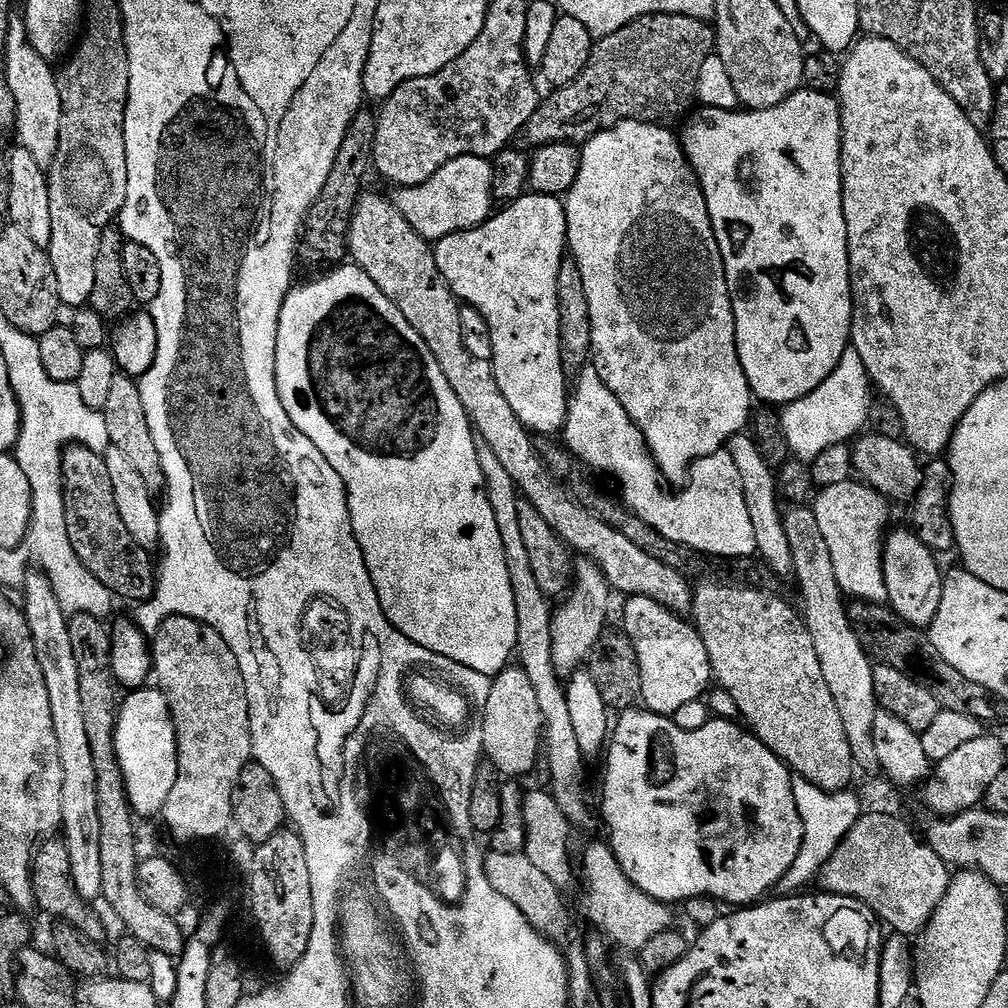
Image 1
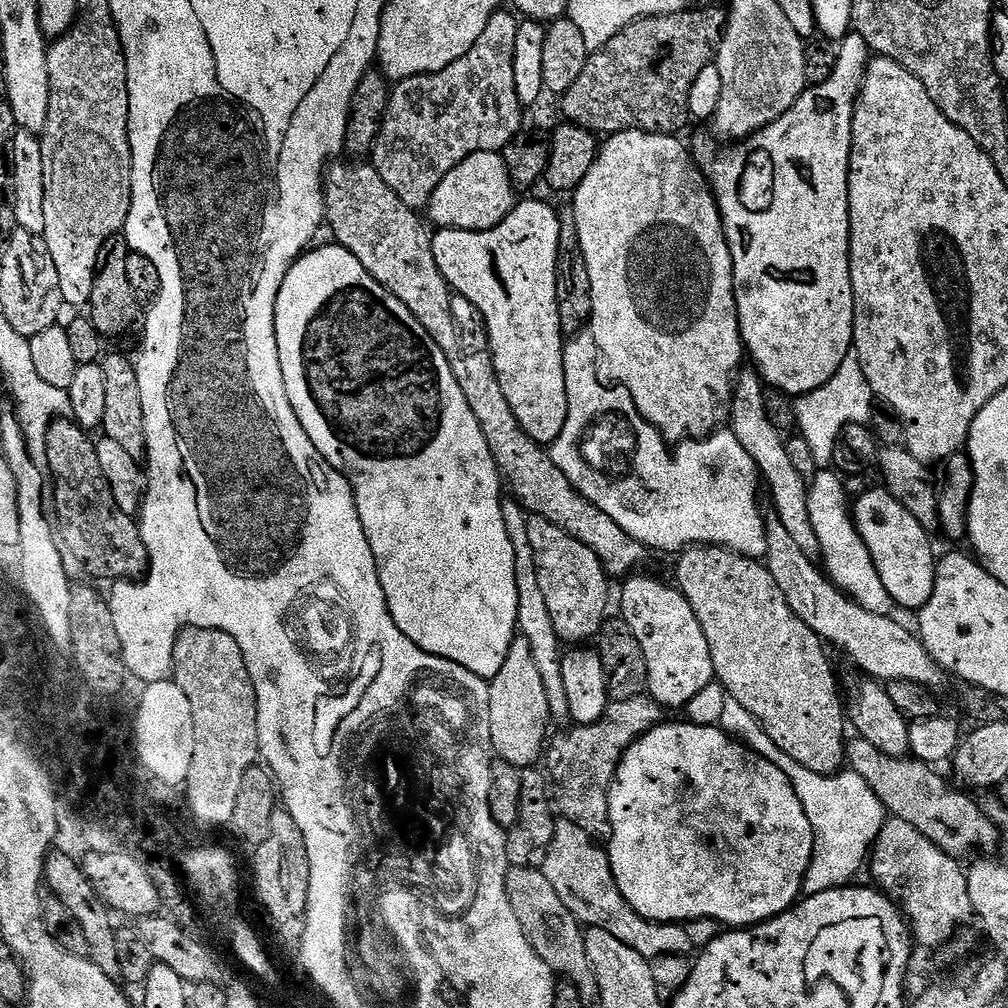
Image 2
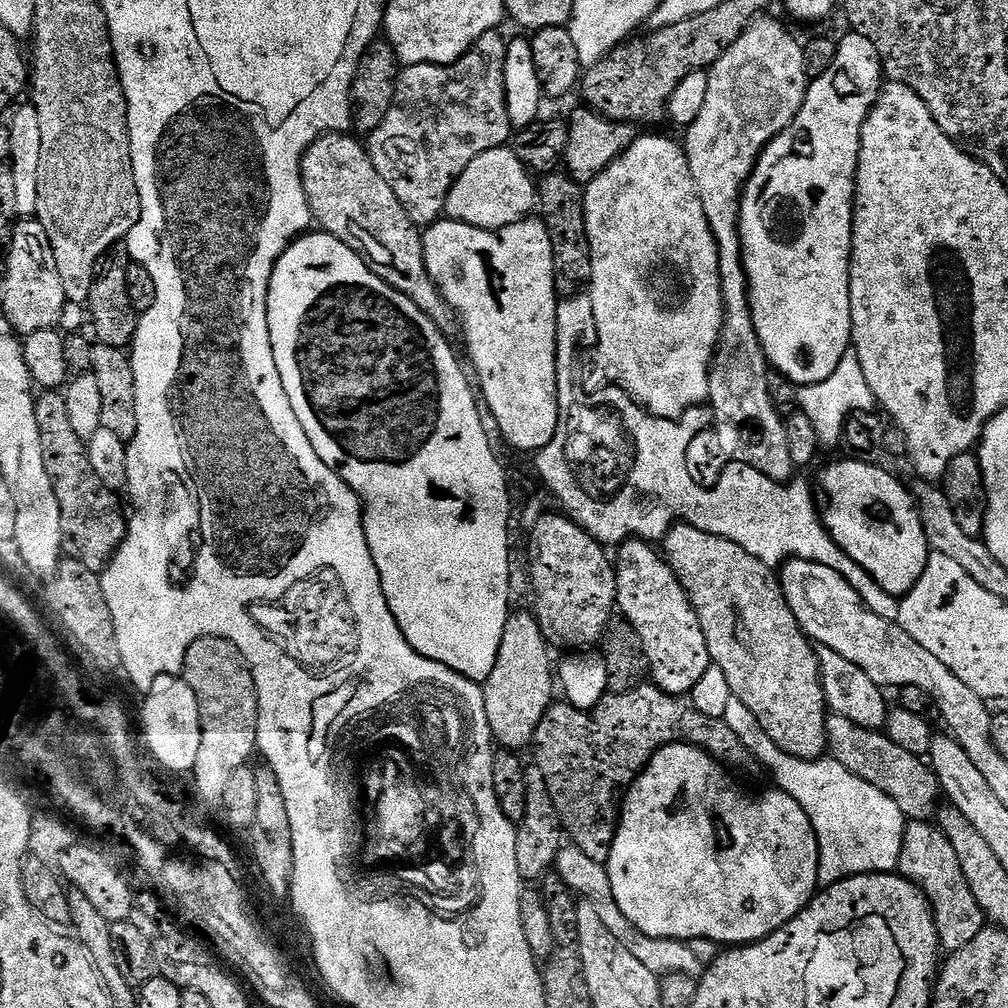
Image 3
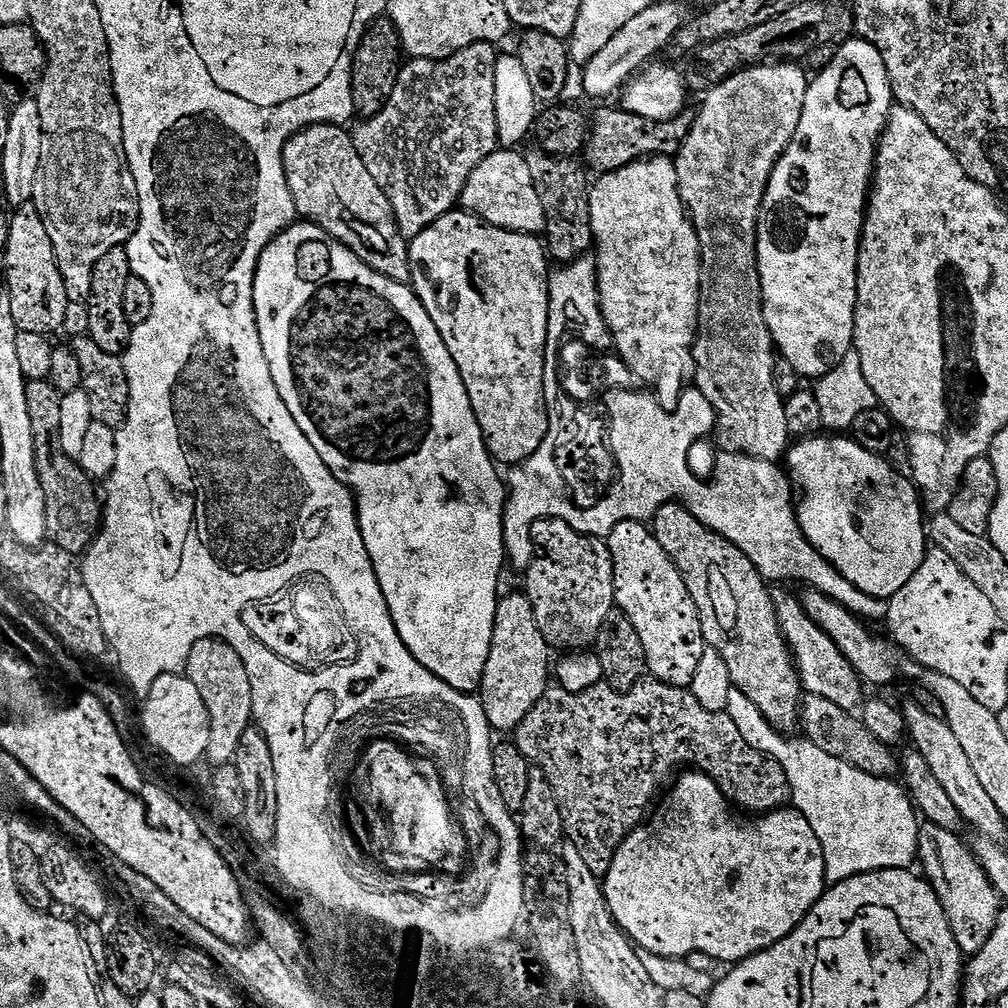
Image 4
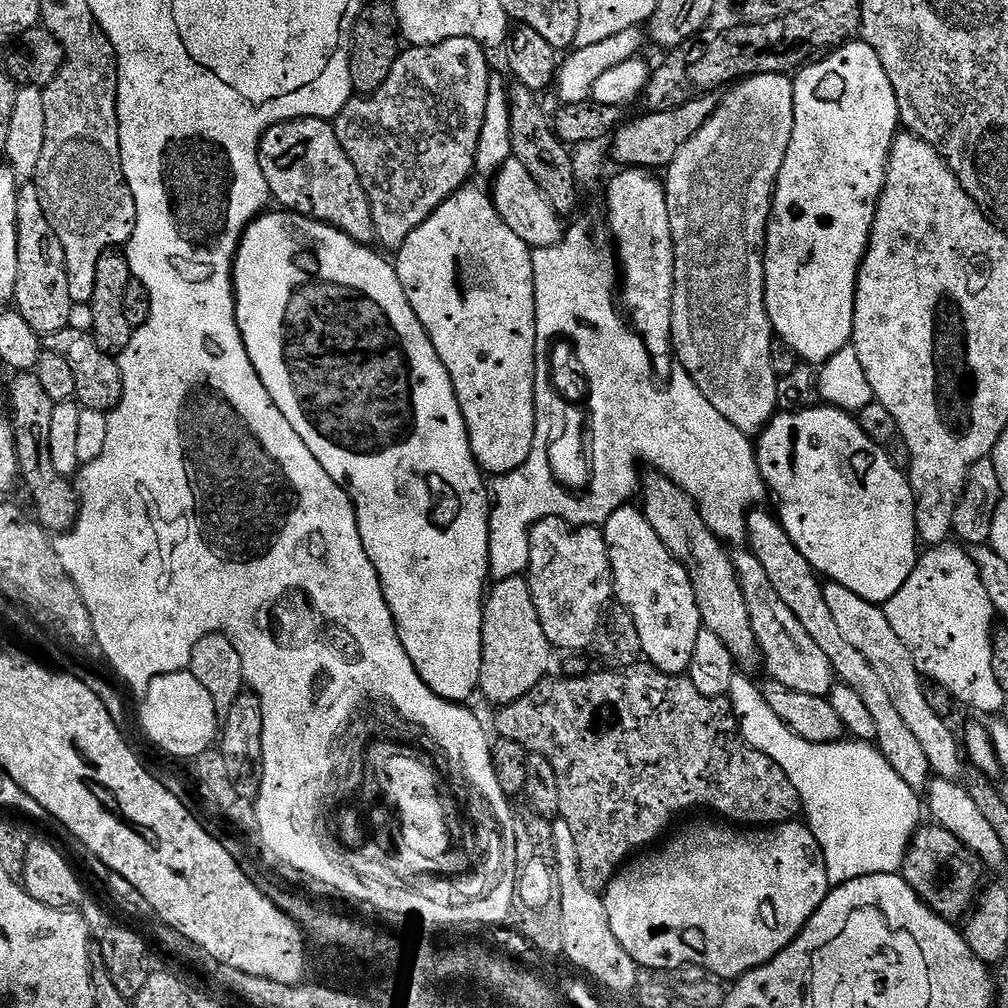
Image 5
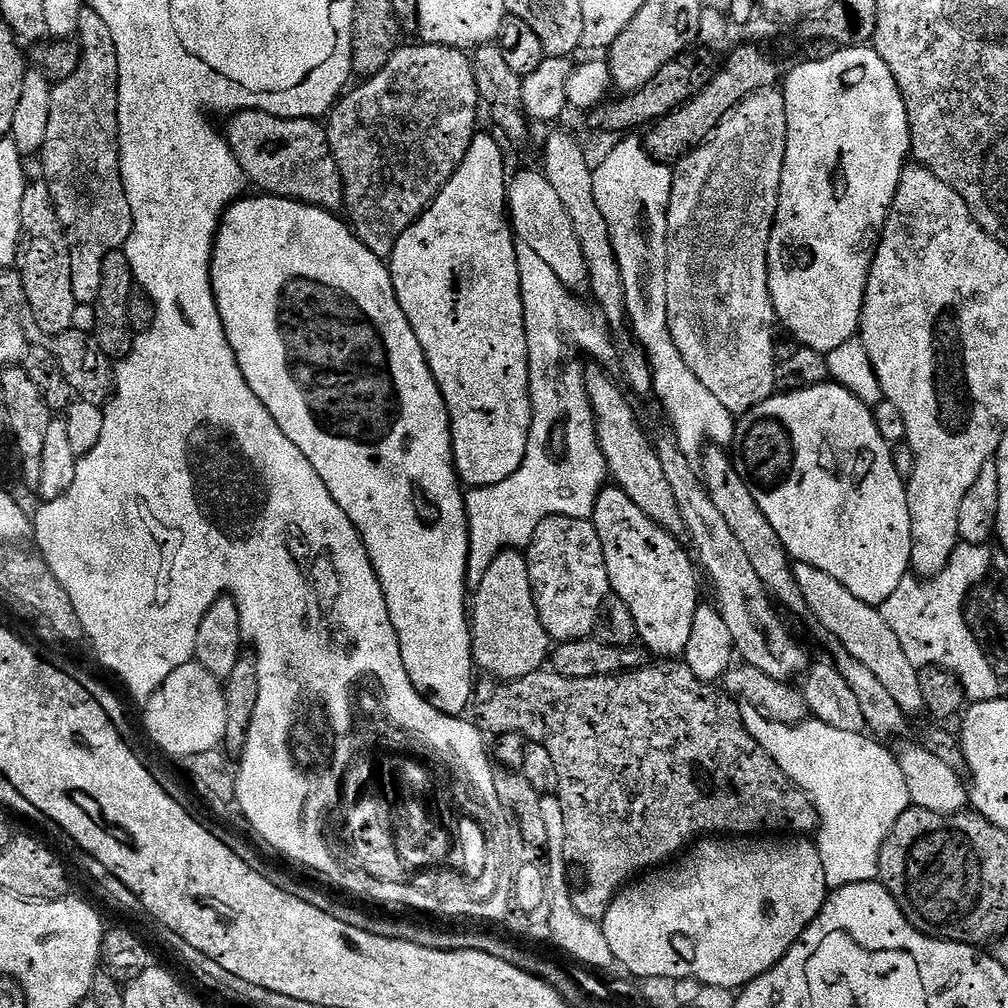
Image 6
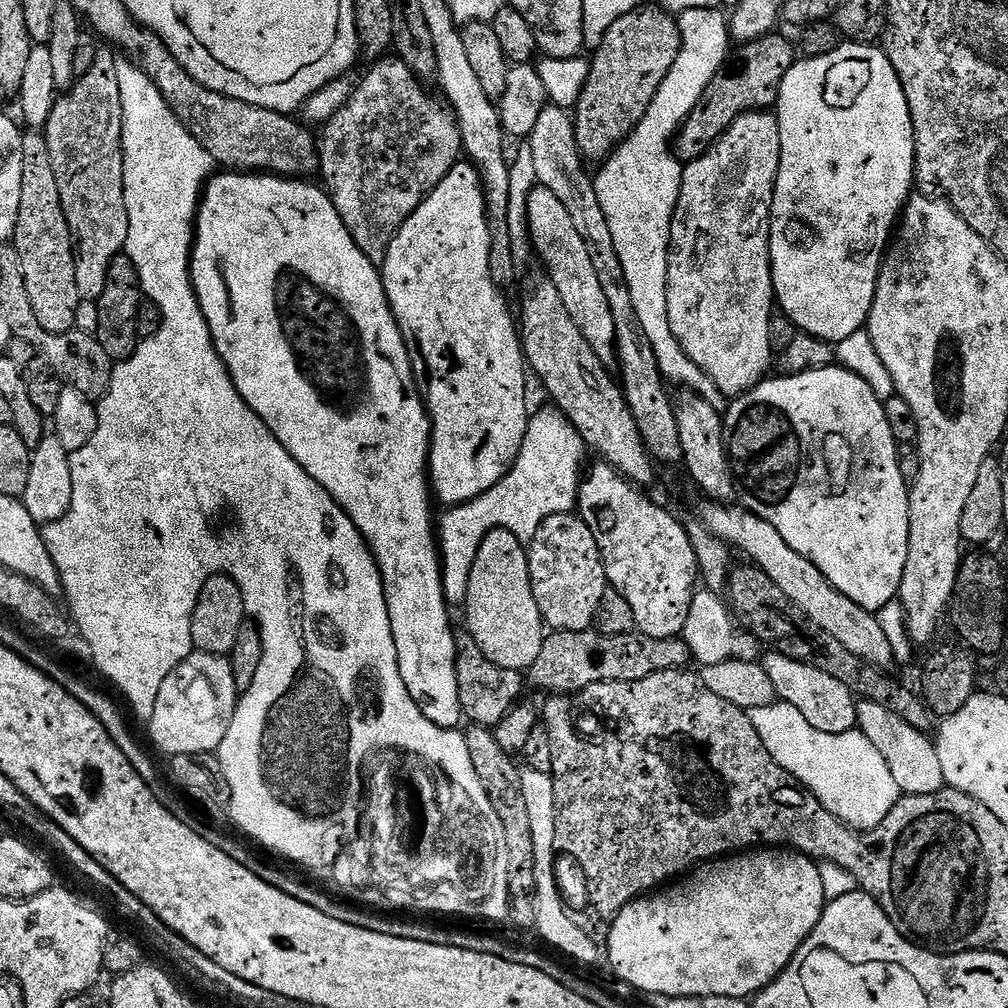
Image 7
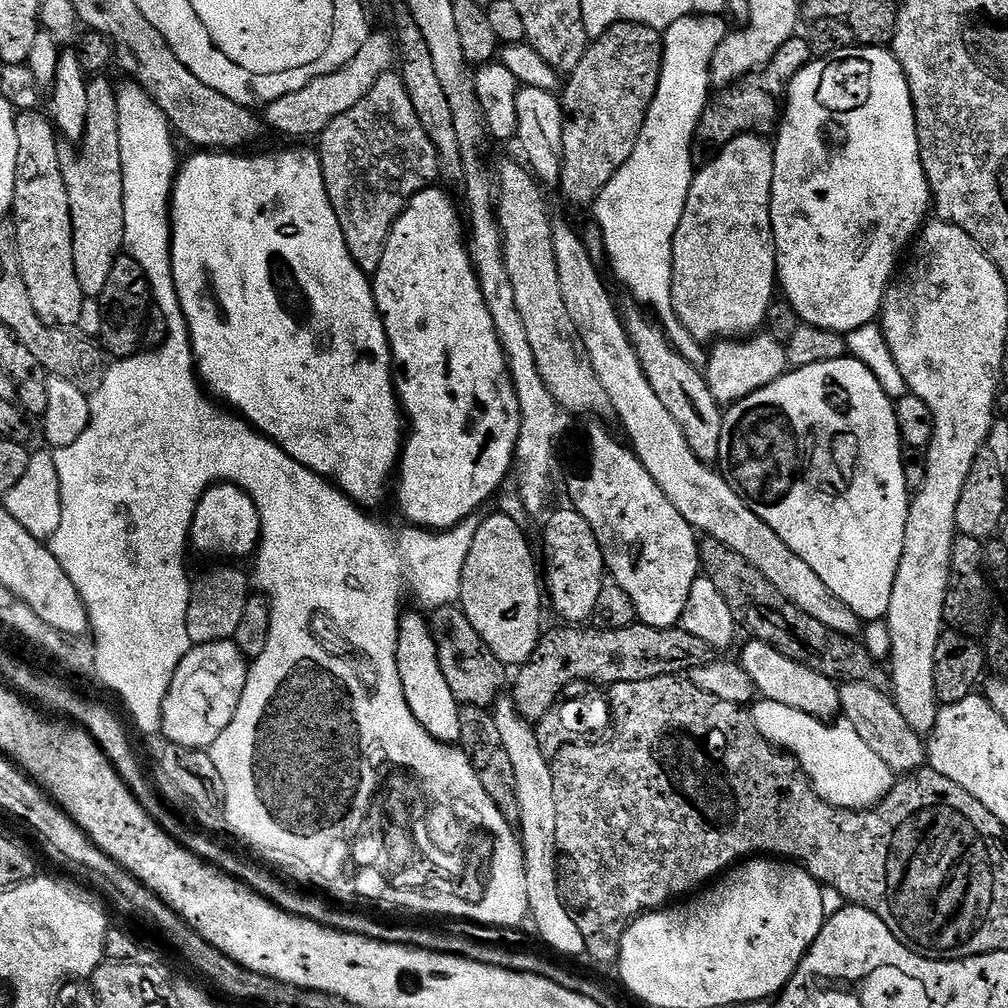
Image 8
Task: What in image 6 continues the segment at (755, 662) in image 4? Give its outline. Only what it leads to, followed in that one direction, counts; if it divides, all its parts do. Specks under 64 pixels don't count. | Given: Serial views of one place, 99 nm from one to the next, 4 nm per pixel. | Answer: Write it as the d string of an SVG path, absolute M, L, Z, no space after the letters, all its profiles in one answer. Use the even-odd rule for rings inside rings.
M592 367L596 368L588 368L582 372L584 395L588 397L592 416L596 419L596 437L602 454L608 459L609 477L614 481L615 487L621 488L626 498L630 498L630 502L634 502L634 506L638 506L638 510L646 514L646 518L650 518L658 527L671 532L673 536L683 537L684 519L678 502L674 502L674 490L670 490L670 482L666 482L666 474L662 471L662 462L656 453L653 437L644 433L631 402L624 397L625 389L620 389L600 369L603 367Z

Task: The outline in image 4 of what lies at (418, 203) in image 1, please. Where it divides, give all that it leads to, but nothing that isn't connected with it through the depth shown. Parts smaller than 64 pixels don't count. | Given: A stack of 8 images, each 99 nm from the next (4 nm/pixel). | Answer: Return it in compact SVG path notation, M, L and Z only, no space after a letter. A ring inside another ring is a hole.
M520 150L491 152L468 175L468 181L460 195L459 207L487 224L493 224L495 228L533 234L543 233L544 230L542 198L538 198L538 190L534 190L534 178L530 178L528 157L523 151L520 153Z

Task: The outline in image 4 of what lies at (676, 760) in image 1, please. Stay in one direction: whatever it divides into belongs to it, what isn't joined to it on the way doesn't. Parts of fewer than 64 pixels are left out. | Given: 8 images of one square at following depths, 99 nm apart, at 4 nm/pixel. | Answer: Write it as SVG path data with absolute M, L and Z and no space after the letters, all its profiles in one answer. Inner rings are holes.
M699 770L681 771L675 777L674 783L667 789L666 795L659 801L659 804L655 811L651 813L650 819L641 824L640 827L635 828L624 839L622 846L616 851L616 857L607 876L603 877L602 880L604 897L610 906L610 914L637 949L659 956L679 956L681 958L687 958L697 951L701 954L708 954L710 958L721 965L724 964L724 966L738 964L741 960L750 958L754 954L782 942L782 938L789 936L804 921L809 910L824 895L826 881L824 879L822 842L818 842L818 834L814 834L810 822L806 822L806 818L795 808L785 806L777 808L775 812L765 812L755 818L739 820L735 816L737 813L734 811L733 805L724 797L720 787L708 775Z

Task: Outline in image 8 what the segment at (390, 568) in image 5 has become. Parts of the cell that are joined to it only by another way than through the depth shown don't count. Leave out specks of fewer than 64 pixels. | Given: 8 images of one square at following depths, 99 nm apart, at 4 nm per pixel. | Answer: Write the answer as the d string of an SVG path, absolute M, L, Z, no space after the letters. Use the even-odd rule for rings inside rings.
M288 148L285 152L260 152L257 156L244 156L248 154L237 154L232 150L200 150L188 161L186 159L179 165L176 173L175 184L172 187L170 197L170 215L172 218L172 269L174 270L174 286L178 290L178 300L182 306L182 314L188 323L188 333L192 339L192 352L196 356L196 371L202 381L203 387L217 401L223 402L229 409L235 410L243 419L247 420L256 431L263 436L273 440L276 445L290 458L294 458L302 466L306 466L311 472L317 472L325 480L336 485L349 500L353 500L365 510L373 510L384 500L384 495L388 492L388 483L393 483L394 473L400 463L402 451L402 441L406 436L406 420L402 415L400 398L396 395L396 382L394 379L394 369L392 366L392 351L390 342L386 338L384 323L380 317L380 311L376 309L376 295L372 292L372 280L369 273L364 272L354 258L350 258L350 250L346 250L346 238L342 238L342 226L338 226L338 214L334 214L334 206L330 206L330 198L326 194L326 182L322 174L319 155L308 148ZM405 611L400 618L398 630L398 650L396 651L398 674L406 694L406 702L418 718L418 722L435 740L443 744L455 745L460 738L460 710L462 705L450 694L450 685L438 666L438 650L432 637L429 621L416 612Z

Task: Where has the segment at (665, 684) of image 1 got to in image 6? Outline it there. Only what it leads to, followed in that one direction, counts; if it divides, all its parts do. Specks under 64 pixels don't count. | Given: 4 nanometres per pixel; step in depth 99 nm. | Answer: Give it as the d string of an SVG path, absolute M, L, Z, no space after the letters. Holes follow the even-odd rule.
M606 486L600 491L590 519L598 530L598 538L602 542L602 554L606 558L611 591L618 598L622 598L626 606L630 606L630 614L634 614L639 643L651 655L653 652L656 656L668 656L664 658L683 657L686 642L690 642L690 630L694 627L694 614L702 603L700 592L696 589L698 568L689 549L687 547L684 549L680 545L681 541L671 532L658 527L654 521L646 518L646 514L642 514L642 510L638 510L638 506L634 506L634 502L626 498L624 491L615 486Z

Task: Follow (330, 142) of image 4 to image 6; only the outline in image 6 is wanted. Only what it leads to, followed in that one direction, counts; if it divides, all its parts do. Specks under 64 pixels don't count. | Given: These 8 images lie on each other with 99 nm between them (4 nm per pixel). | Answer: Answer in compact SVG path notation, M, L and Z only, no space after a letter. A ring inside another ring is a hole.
M247 108L245 112L237 112L231 117L226 128L226 144L230 147L230 155L242 166L245 177L257 184L261 193L269 196L286 196L289 200L301 200L313 208L325 208L328 212L336 212L344 202L344 183L338 170L338 162L330 150L328 134L323 123L312 118L289 118L275 116L258 110Z

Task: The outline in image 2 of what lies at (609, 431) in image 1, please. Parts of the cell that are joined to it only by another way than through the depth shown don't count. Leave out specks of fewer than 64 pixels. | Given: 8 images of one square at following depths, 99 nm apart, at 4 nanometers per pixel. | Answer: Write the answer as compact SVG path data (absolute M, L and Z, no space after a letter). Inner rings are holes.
M580 334L567 341L564 350L564 373L566 374L566 394L568 395L568 417L566 426L562 426L562 434L550 445L552 461L566 474L566 478L575 488L583 489L586 477L582 470L582 461L577 456L571 455L572 444L580 437L584 424L596 416L596 412L608 412L608 408L616 408L616 412L624 412L628 420L636 428L640 436L640 456L636 459L636 478L628 480L628 484L620 484L620 488L608 488L608 492L596 492L588 486L583 489L587 500L594 502L630 538L642 542L645 548L660 552L679 553L689 546L723 546L739 552L741 556L764 558L767 554L767 526L766 516L760 513L760 492L762 496L762 477L756 469L754 458L742 450L742 442L730 430L717 430L710 436L698 440L686 440L675 445L671 452L669 441L664 435L640 416L640 411L634 406L634 398L625 388L621 392L604 392L596 384L594 375L594 354L596 344L591 335Z

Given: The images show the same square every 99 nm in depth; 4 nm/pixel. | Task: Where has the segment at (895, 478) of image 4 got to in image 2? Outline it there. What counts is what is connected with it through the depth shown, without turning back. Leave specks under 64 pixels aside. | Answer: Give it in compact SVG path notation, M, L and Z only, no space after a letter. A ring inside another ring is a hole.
M883 486L872 488L854 500L856 529L870 550L870 558L890 594L893 605L919 610L926 606L934 594L938 556L932 553L930 534Z

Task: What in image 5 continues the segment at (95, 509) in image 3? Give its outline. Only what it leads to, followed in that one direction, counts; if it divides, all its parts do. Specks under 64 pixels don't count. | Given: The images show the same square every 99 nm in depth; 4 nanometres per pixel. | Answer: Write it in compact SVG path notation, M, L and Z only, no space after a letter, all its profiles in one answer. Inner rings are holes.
M33 371L20 372L14 377L16 378L10 386L10 404L13 412L16 413L12 423L16 435L17 454L20 466L19 475L23 483L25 484L26 482L34 496L37 523L43 525L45 531L50 534L67 534L72 531L73 526L75 526L77 522L77 514L80 512L80 505L75 485L67 477L58 474L54 467L54 462L51 461L50 431L53 418L53 406L56 402L50 398L50 394L46 393L46 389L43 387L42 382L39 381Z

